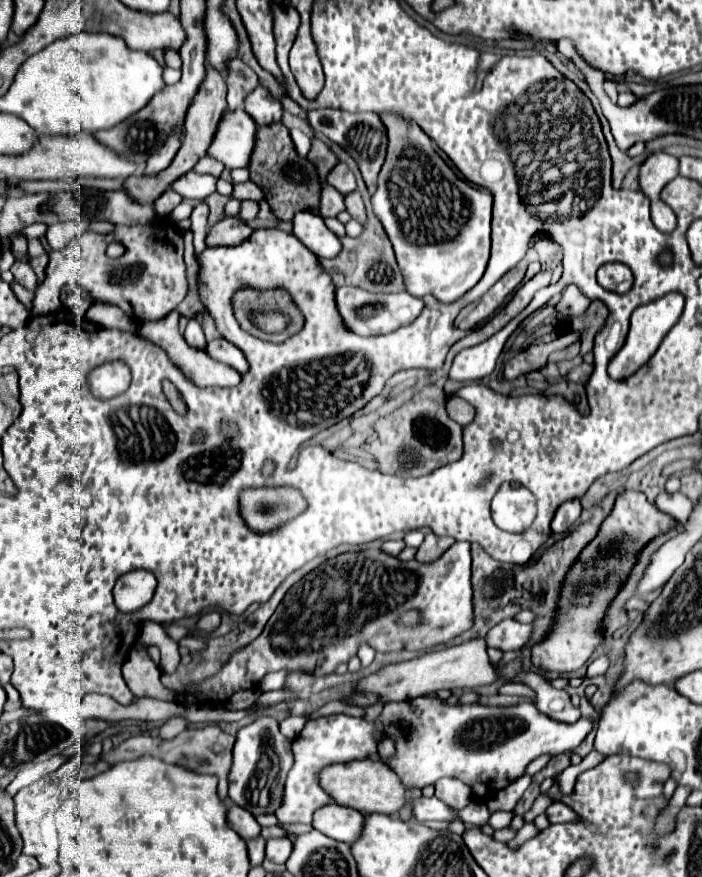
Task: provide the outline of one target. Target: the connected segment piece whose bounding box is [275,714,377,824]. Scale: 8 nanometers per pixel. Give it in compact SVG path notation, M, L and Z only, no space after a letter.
M331 714L313 718L305 724L301 734L293 740L293 754L295 762L287 774L283 802L275 816L281 824L311 824L313 814L317 808L331 802L331 796L323 792L319 784L319 772L331 764L351 762L351 760L365 760L371 754L377 754L377 728L375 722L367 722L363 718L353 718L347 714Z

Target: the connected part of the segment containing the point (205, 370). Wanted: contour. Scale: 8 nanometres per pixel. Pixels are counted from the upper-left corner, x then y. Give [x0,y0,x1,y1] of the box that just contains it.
[137,310,241,386]

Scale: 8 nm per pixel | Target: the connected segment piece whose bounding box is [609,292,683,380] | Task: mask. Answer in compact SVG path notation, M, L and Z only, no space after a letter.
M669 292L663 298L657 298L649 304L635 308L635 312L631 314L631 328L629 328L629 334L627 334L627 342L611 360L609 376L615 378L615 380L621 380L621 378L631 376L637 368L641 368L655 354L655 350L661 344L661 338L675 326L681 312L683 312L683 296L679 292Z

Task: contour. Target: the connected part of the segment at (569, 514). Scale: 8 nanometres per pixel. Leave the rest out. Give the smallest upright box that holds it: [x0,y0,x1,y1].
[551,500,581,530]

